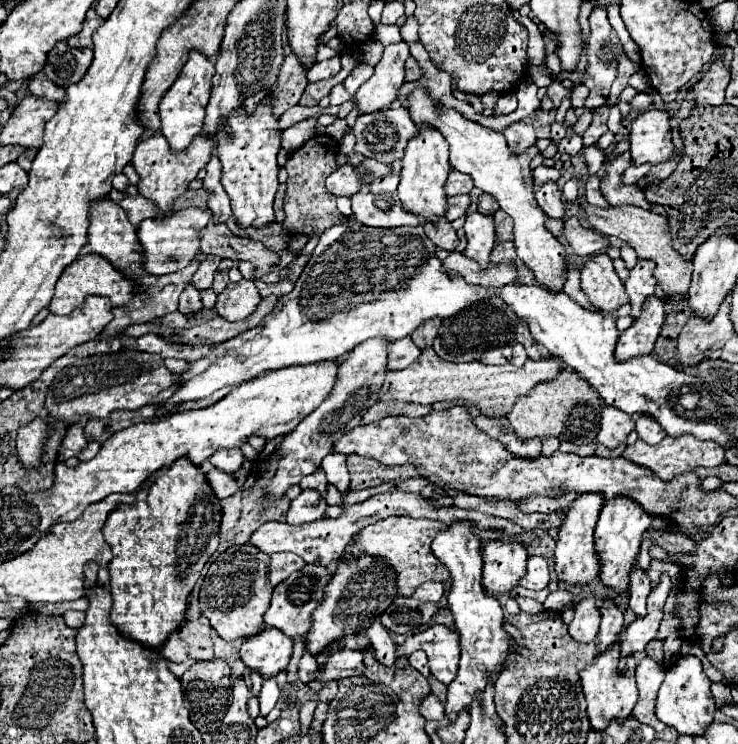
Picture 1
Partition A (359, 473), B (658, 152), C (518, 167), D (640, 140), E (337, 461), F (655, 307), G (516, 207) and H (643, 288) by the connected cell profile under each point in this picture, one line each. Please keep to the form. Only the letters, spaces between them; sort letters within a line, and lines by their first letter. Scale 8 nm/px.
A
B D
C G
E
F
H

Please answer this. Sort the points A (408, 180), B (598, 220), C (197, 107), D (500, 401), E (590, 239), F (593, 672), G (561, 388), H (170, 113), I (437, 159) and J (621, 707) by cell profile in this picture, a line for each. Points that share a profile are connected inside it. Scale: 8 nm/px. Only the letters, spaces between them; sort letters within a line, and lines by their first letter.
A I
B
C H
D
E
F J
G

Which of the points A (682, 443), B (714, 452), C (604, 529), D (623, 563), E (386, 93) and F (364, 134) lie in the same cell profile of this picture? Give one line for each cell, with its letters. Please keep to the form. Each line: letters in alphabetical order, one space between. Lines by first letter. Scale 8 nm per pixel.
A B
C D
E
F

